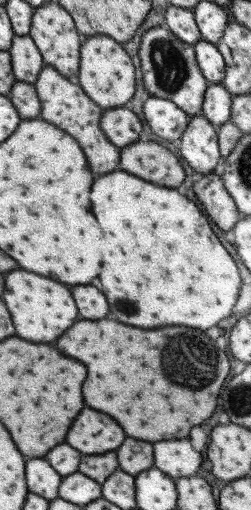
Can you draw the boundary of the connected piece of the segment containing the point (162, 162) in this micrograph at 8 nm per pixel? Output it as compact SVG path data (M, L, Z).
M150 141L120 149L118 169L164 187L178 187L184 179L184 171L176 157L165 147Z

